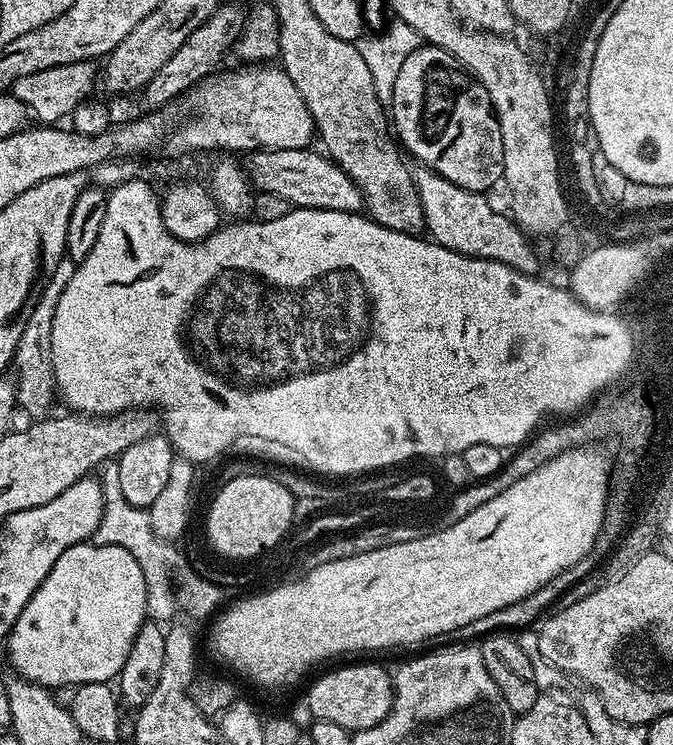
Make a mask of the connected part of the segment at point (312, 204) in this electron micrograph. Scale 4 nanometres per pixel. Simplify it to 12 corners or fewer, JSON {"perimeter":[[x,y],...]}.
{"perimeter":[[247,153],[251,187],[292,208],[360,212],[358,186],[327,155]]}

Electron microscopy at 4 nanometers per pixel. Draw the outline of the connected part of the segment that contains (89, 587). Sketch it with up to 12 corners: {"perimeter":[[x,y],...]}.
{"perimeter":[[122,546],[62,550],[6,641],[49,690],[119,677],[149,619]]}

